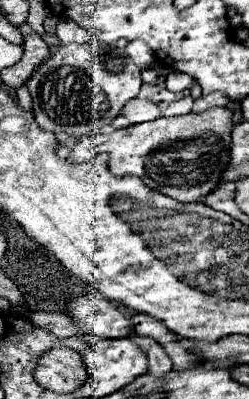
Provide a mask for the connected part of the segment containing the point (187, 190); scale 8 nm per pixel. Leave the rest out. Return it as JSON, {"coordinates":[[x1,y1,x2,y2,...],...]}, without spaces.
{"coordinates":[[213,107,197,115,187,113,179,117,159,117,147,123,117,129,109,135,83,137,71,149,69,159,71,163,83,163,83,155,107,153,109,171,115,177,149,177,149,187,171,199,181,203,199,201,217,187,221,173,229,165,233,129,231,115,233,113,227,107]]}

